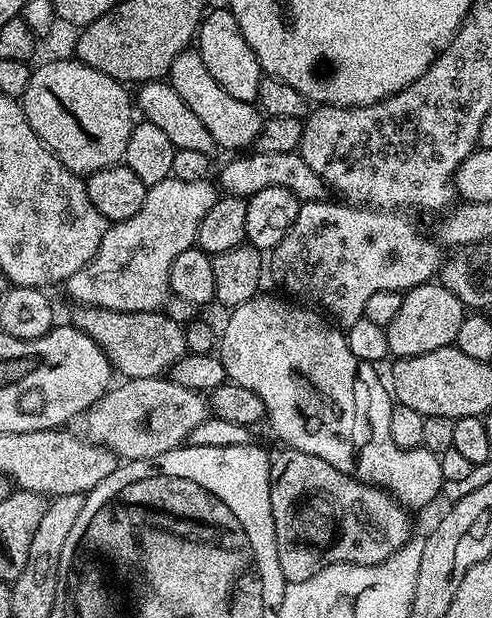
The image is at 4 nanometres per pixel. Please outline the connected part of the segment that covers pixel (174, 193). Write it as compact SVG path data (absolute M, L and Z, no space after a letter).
M170 177L147 187L145 204L129 220L108 225L97 256L67 279L65 289L84 307L121 313L158 311L166 307L171 289L169 272L181 252L196 245L205 212L220 198L214 181L177 180Z

